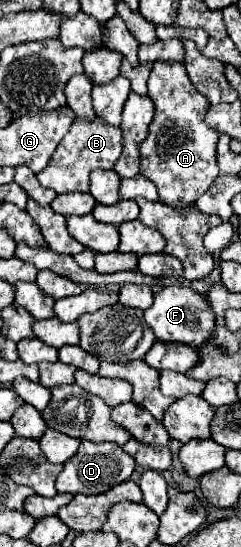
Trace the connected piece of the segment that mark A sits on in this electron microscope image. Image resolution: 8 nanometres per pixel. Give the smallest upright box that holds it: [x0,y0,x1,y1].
[138,63,220,207]

